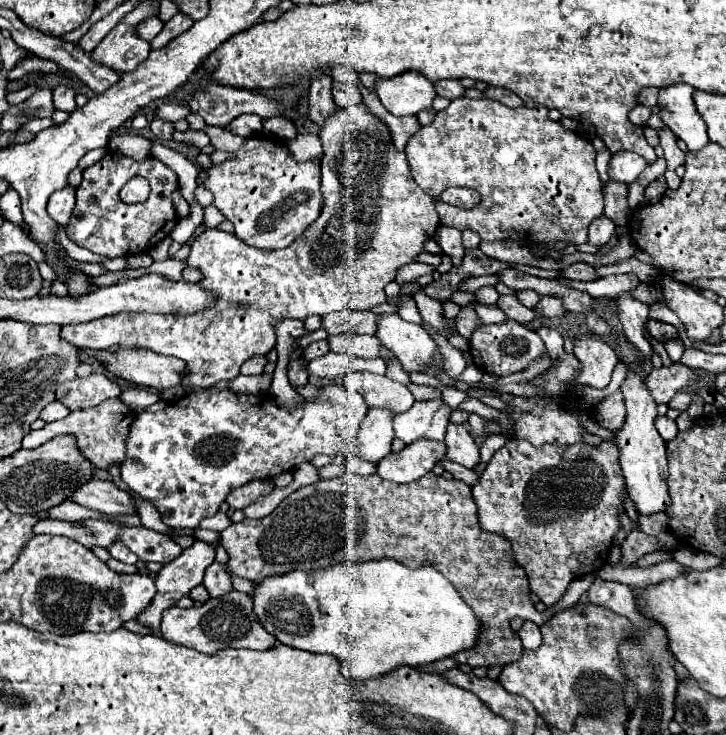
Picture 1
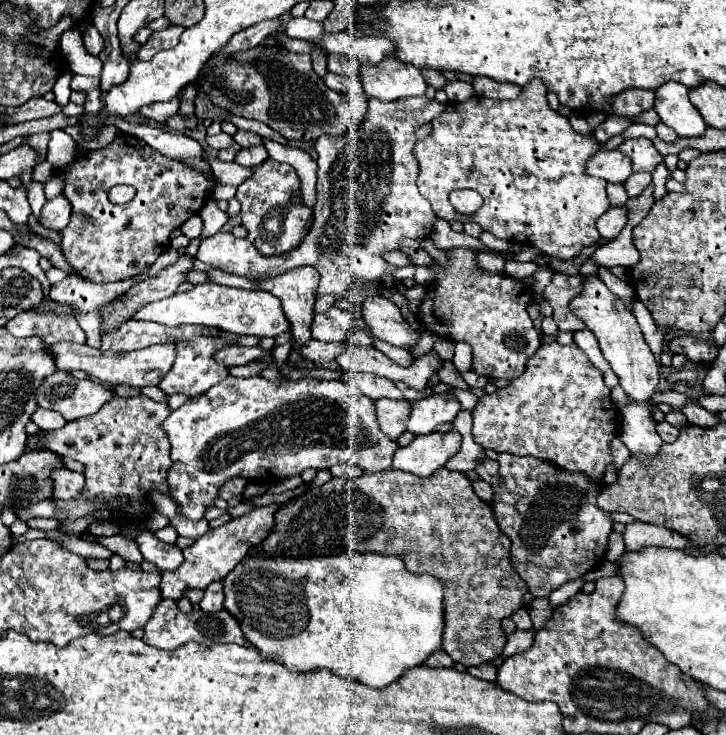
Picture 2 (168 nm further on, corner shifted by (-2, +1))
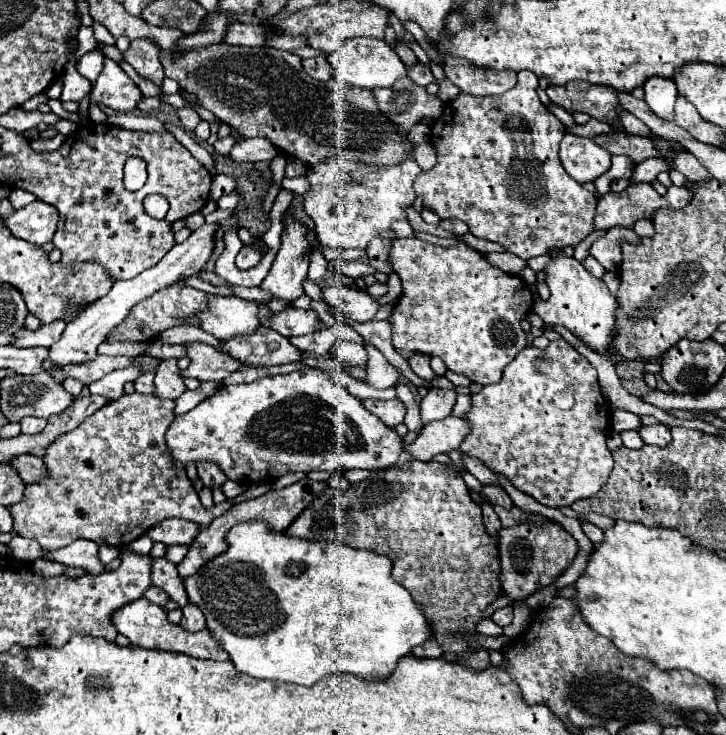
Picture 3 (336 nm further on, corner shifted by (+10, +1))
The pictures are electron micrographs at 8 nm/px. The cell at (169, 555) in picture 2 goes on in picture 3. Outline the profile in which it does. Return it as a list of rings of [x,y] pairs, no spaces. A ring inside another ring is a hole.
[[[164,557],[162,559],[154,559],[154,565],[152,565],[152,585],[164,589],[168,593],[170,601],[174,601],[178,605],[178,609],[182,609],[188,603],[186,589],[182,585],[180,575],[176,573],[176,565],[166,561]]]

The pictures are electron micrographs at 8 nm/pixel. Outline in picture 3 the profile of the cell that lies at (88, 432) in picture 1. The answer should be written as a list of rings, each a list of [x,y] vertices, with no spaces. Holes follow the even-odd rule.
[[[122,395],[120,399],[110,401],[100,411],[90,415],[74,431],[68,431],[66,435],[60,435],[56,441],[52,441],[42,457],[46,461],[48,477],[44,481],[26,485],[22,501],[8,507],[14,521],[14,531],[20,537],[38,541],[42,549],[60,549],[76,539],[90,539],[98,545],[124,547],[168,517],[180,517],[208,527],[232,505],[220,503],[208,511],[200,503],[186,471],[180,469],[184,465],[172,465],[164,435],[174,417],[174,407],[174,401],[160,399],[156,395]]]

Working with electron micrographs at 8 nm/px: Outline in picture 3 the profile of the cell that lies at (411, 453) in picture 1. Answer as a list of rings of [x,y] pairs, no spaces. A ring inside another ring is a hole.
[[[450,415],[442,421],[430,421],[428,425],[424,425],[416,441],[412,445],[406,445],[406,449],[414,455],[414,459],[430,461],[438,453],[458,449],[458,445],[464,441],[468,433],[470,425],[466,417]]]

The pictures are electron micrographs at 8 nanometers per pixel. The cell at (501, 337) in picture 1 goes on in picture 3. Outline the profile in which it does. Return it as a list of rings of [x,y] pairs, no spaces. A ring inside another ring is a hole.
[[[416,237],[392,241],[392,269],[402,279],[402,295],[388,317],[394,349],[404,359],[410,359],[414,353],[430,357],[436,355],[450,371],[462,373],[480,385],[498,383],[504,367],[526,347],[526,335],[520,321],[532,309],[532,293],[528,285],[518,275],[504,273],[490,265],[482,253],[466,247],[464,243],[438,247]]]

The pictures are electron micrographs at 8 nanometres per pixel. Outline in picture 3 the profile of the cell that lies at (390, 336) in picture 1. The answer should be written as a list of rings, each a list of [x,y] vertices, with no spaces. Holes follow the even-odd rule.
[[[332,285],[322,289],[322,299],[336,307],[342,315],[354,319],[354,321],[372,321],[372,317],[378,311],[376,299],[372,299],[366,291],[350,289],[346,285]]]

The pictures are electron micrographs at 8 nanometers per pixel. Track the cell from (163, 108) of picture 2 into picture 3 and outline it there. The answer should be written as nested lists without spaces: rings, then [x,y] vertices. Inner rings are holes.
[[[104,59],[104,69],[90,97],[94,103],[102,103],[114,111],[126,113],[136,109],[138,101],[142,99],[142,93],[118,63]]]

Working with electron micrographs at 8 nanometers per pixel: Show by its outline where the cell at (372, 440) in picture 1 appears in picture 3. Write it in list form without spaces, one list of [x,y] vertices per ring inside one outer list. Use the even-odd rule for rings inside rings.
[[[364,399],[362,405],[374,413],[382,423],[386,423],[388,427],[396,427],[398,423],[404,421],[406,415],[406,405],[400,399],[392,399],[392,401],[376,401],[376,399]]]

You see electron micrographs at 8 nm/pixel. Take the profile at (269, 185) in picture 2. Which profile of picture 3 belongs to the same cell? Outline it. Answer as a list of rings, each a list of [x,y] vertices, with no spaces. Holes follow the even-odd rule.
[[[254,237],[254,247],[242,247],[240,253],[236,255],[236,267],[238,269],[252,269],[254,265],[258,265],[260,257],[260,247],[262,247],[262,239]]]

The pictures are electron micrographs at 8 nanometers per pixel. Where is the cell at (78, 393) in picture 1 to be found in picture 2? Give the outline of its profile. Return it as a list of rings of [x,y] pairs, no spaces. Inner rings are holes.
[[[56,371],[36,389],[36,401],[44,409],[58,411],[66,421],[94,415],[114,391],[92,381],[74,379],[68,371]]]

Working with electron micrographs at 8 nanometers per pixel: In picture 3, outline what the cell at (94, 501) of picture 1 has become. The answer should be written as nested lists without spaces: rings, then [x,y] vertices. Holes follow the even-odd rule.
[[[20,455],[20,457],[12,457],[12,461],[8,461],[16,473],[20,475],[20,479],[24,483],[36,483],[40,479],[46,477],[46,467],[44,467],[44,461],[40,457],[34,457],[34,455]]]

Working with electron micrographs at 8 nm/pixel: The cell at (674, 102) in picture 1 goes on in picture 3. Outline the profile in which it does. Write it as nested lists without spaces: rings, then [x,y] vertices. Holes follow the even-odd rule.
[[[650,77],[644,83],[644,93],[646,93],[646,103],[648,107],[662,117],[664,121],[672,121],[674,115],[674,103],[676,103],[676,83],[674,79],[664,79],[664,77]]]

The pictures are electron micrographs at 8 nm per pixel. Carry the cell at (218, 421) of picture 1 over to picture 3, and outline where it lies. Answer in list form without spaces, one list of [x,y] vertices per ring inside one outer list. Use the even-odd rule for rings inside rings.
[[[302,367],[286,375],[268,375],[248,385],[220,387],[212,397],[204,399],[192,411],[178,415],[168,433],[166,443],[176,461],[182,465],[216,461],[230,481],[274,481],[290,471],[346,471],[346,469],[388,469],[402,453],[402,439],[390,429],[390,439],[374,439],[374,415],[362,407],[362,401],[334,383],[326,371]]]

